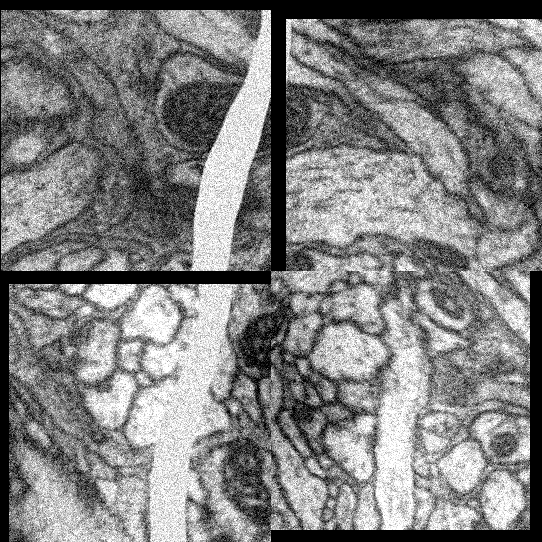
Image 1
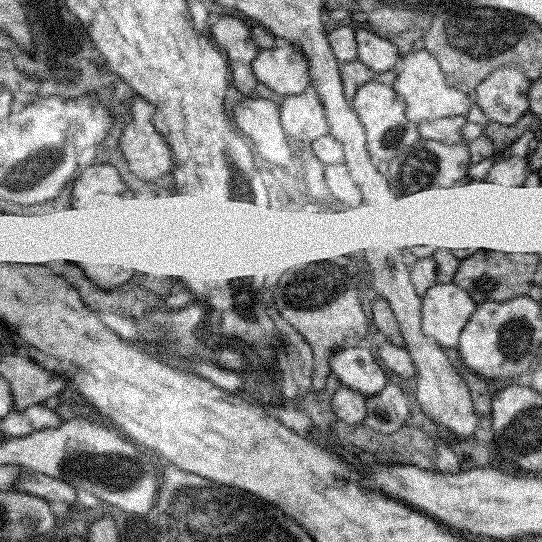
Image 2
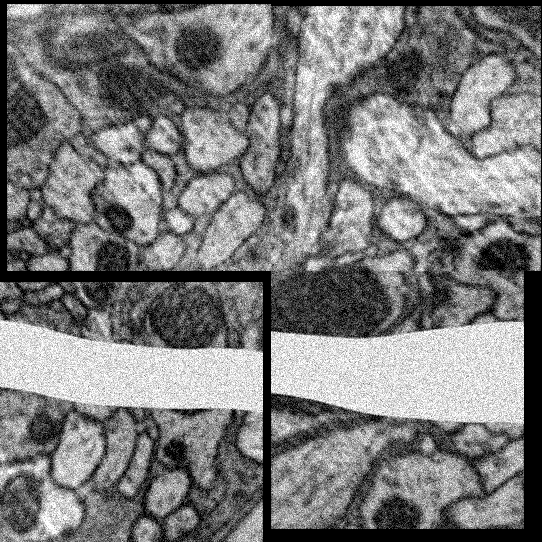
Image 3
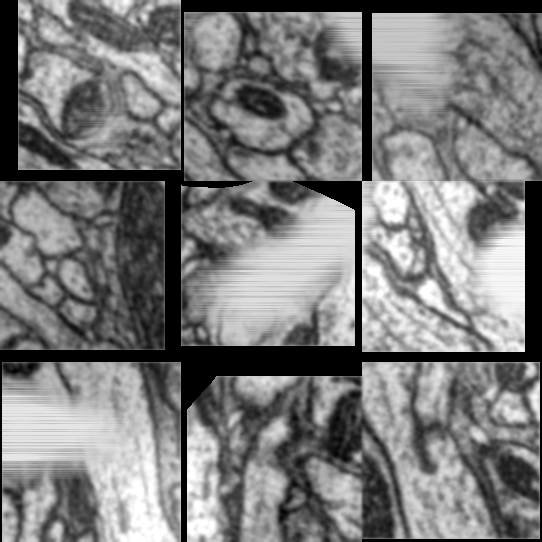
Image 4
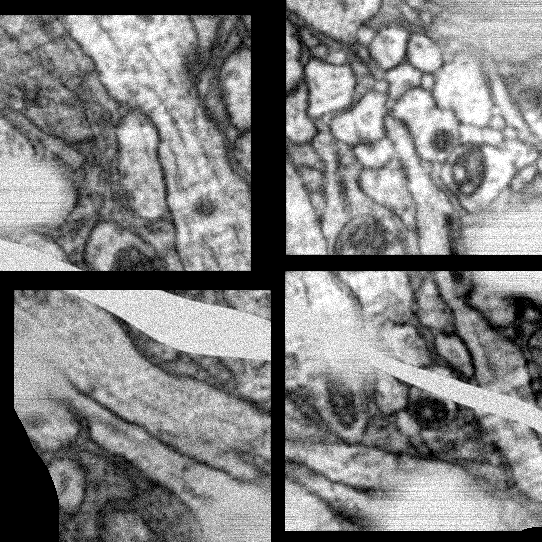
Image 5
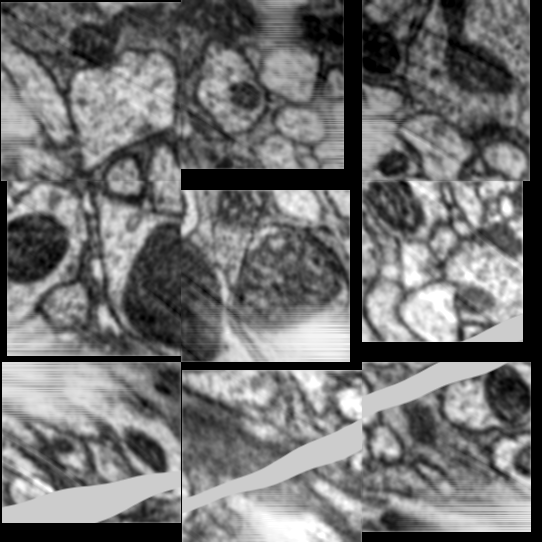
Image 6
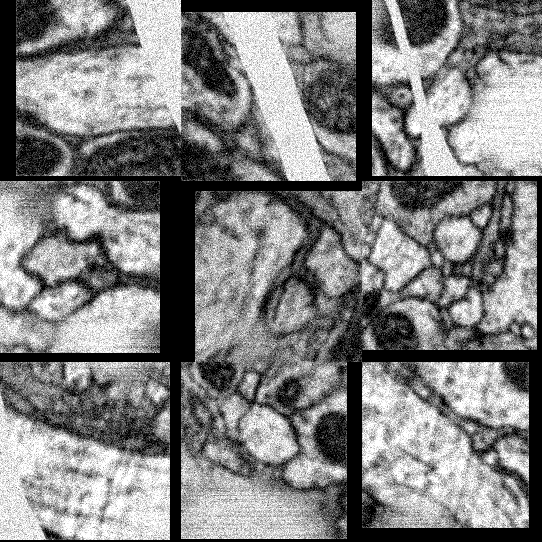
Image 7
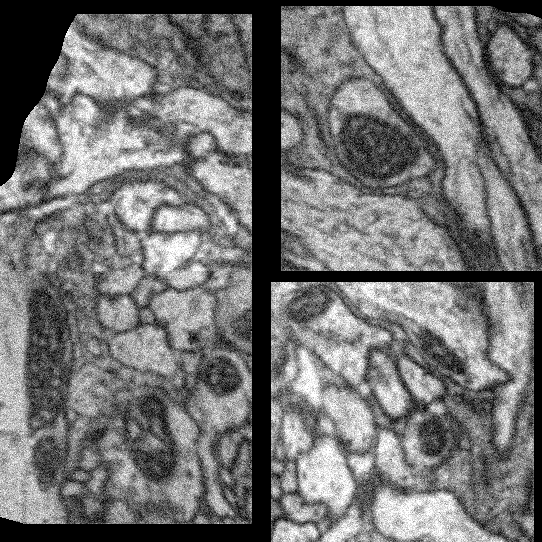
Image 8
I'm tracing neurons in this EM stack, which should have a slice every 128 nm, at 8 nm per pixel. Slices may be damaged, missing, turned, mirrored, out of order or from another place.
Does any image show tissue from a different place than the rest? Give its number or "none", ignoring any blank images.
none

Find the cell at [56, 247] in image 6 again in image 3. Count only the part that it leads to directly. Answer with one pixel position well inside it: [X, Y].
[499, 264]

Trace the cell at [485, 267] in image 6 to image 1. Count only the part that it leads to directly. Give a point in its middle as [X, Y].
[359, 397]

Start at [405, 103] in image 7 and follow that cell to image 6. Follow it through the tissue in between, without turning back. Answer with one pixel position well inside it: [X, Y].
[253, 55]

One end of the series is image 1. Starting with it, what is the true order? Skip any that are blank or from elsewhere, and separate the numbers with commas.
1, 8, 5, 4, 2, 7, 3, 6

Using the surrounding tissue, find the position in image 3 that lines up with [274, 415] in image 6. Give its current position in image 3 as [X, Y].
[247, 480]

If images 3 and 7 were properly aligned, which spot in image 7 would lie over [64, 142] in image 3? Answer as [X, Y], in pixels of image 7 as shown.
[395, 217]

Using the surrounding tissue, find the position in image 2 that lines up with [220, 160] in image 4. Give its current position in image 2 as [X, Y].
[441, 352]

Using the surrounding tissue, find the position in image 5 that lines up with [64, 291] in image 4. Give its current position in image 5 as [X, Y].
[414, 60]

